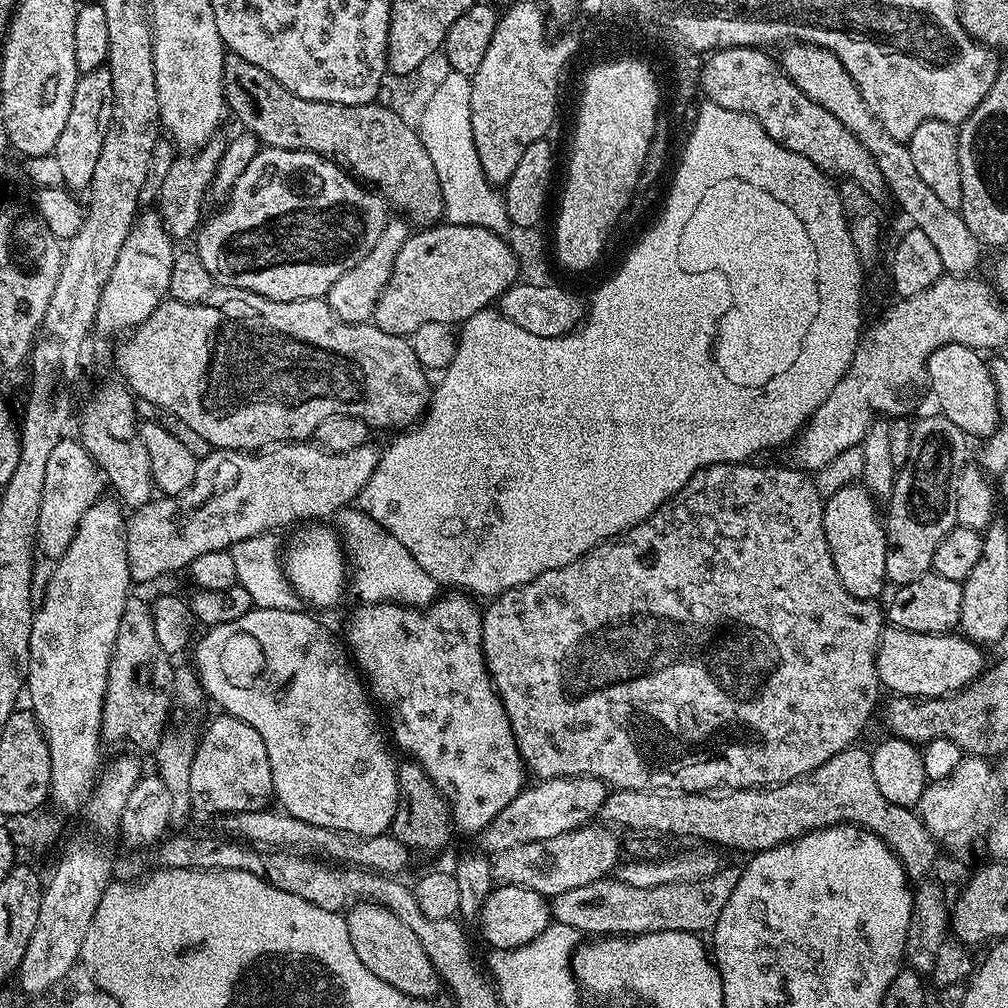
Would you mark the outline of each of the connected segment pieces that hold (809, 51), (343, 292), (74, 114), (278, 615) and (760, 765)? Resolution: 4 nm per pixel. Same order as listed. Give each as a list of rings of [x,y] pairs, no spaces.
[[[792,42],[784,50],[785,52],[778,56],[778,63],[790,78],[790,82],[794,82],[794,86],[798,86],[798,90],[802,90],[806,98],[830,110],[830,114],[834,114],[834,118],[838,118],[838,122],[842,122],[842,126],[846,126],[846,130],[850,130],[854,138],[858,138],[858,142],[862,142],[862,146],[870,150],[884,178],[887,195],[889,197],[892,195],[896,199],[897,206],[904,211],[905,218],[909,220],[907,223],[913,228],[922,230],[922,234],[930,238],[934,250],[938,250],[938,258],[942,258],[945,273],[949,276],[973,275],[977,271],[975,268],[980,264],[980,251],[982,251],[980,240],[974,238],[974,234],[970,234],[970,226],[966,226],[959,211],[944,205],[932,193],[930,186],[922,182],[914,166],[914,158],[910,158],[907,143],[895,140],[886,130],[886,126],[878,122],[878,118],[870,110],[870,106],[866,106],[854,78],[850,78],[842,62],[838,62],[838,58],[825,48],[815,48],[812,45]]]
[[[404,218],[397,219],[389,219],[374,250],[370,250],[370,254],[366,254],[366,258],[362,258],[358,266],[350,266],[350,270],[346,270],[346,274],[342,274],[342,278],[338,278],[334,286],[330,286],[326,297],[328,305],[343,324],[366,324],[375,317],[376,299],[380,297],[382,290],[386,290],[392,277],[394,262],[398,258],[398,250],[402,250],[410,235],[409,221]]]
[[[107,66],[83,73],[74,86],[74,102],[70,102],[70,118],[62,126],[62,134],[56,143],[55,157],[62,169],[64,187],[76,194],[87,193],[94,178],[94,166],[102,154],[106,134],[110,130],[114,110],[114,82],[110,82]]]
[[[253,607],[242,618],[211,625],[205,632],[208,633],[194,644],[194,671],[200,677],[205,697],[220,707],[217,709],[254,726],[262,734],[279,807],[294,818],[302,818],[302,822],[335,832],[362,837],[385,835],[392,827],[398,806],[398,760],[392,757],[385,729],[382,724],[380,729],[376,721],[377,709],[345,645],[341,641],[339,644],[304,610]]]
[[[745,462],[742,464],[715,464],[709,468],[703,468],[690,482],[680,491],[677,496],[658,510],[653,516],[648,516],[641,524],[635,524],[623,538],[613,538],[605,543],[591,548],[584,556],[580,556],[574,562],[570,562],[561,568],[546,570],[538,574],[530,582],[526,582],[520,588],[511,588],[495,597],[492,604],[482,612],[482,650],[484,651],[484,665],[488,668],[488,674],[492,678],[492,686],[500,695],[502,706],[510,718],[510,726],[514,730],[516,745],[520,756],[526,761],[526,768],[540,780],[554,780],[559,776],[592,776],[596,780],[602,780],[613,789],[629,788],[630,790],[664,790],[671,786],[681,792],[703,792],[716,790],[719,784],[728,790],[738,788],[763,788],[785,784],[796,780],[799,776],[805,776],[813,772],[818,766],[822,766],[834,754],[838,754],[844,748],[853,747],[860,736],[860,731],[868,724],[872,711],[881,703],[880,692],[882,685],[880,675],[876,669],[876,651],[880,645],[880,638],[886,631],[886,612],[883,607],[879,608],[876,600],[856,600],[854,594],[842,586],[838,578],[838,570],[830,558],[830,550],[824,533],[824,500],[818,494],[816,481],[807,471],[799,467],[792,468],[755,468],[755,463]]]

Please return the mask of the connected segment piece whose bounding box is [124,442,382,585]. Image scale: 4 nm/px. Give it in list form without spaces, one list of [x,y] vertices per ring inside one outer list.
[[[289,442],[263,450],[217,448],[209,451],[209,456],[196,465],[194,482],[177,500],[153,499],[151,504],[135,509],[127,517],[124,541],[133,581],[137,585],[144,584],[167,572],[187,569],[201,554],[210,554],[210,550],[231,550],[243,540],[272,534],[275,528],[291,529],[301,522],[315,521],[312,520],[315,516],[335,517],[351,505],[348,504],[351,500],[352,503],[359,501],[360,491],[370,482],[382,453],[374,444],[369,442],[345,452],[327,452],[315,442]]]

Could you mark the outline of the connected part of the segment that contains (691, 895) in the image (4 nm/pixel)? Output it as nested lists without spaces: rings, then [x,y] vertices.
[[[724,866],[704,880],[674,882],[653,888],[630,886],[619,878],[595,880],[551,897],[550,916],[555,923],[570,926],[592,938],[631,938],[666,930],[708,934],[716,927],[726,902],[730,902],[730,894],[734,894],[734,886],[738,886],[740,873],[739,867]]]

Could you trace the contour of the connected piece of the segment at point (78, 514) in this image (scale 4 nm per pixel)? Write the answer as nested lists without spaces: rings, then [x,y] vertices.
[[[66,438],[54,446],[46,462],[46,486],[42,486],[42,510],[38,512],[36,542],[51,558],[66,554],[82,518],[106,492],[106,481],[79,439]]]

